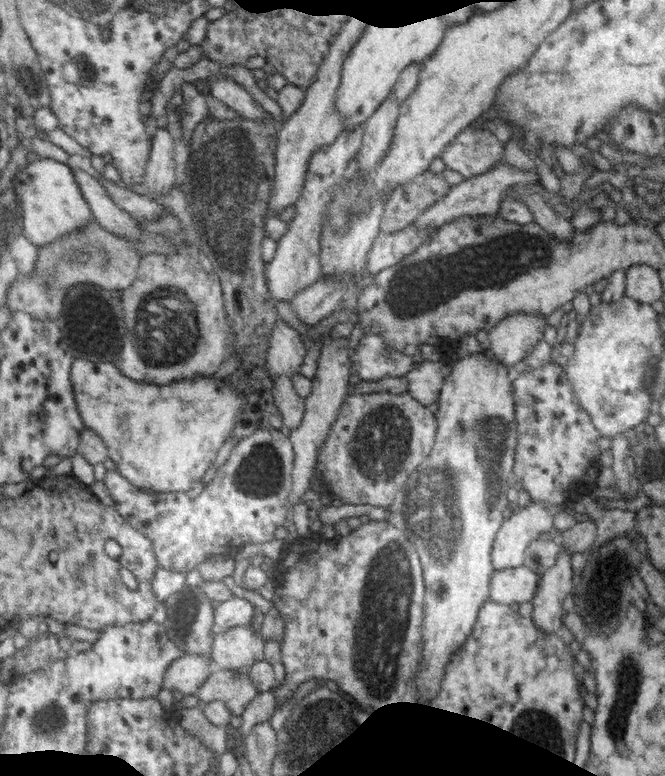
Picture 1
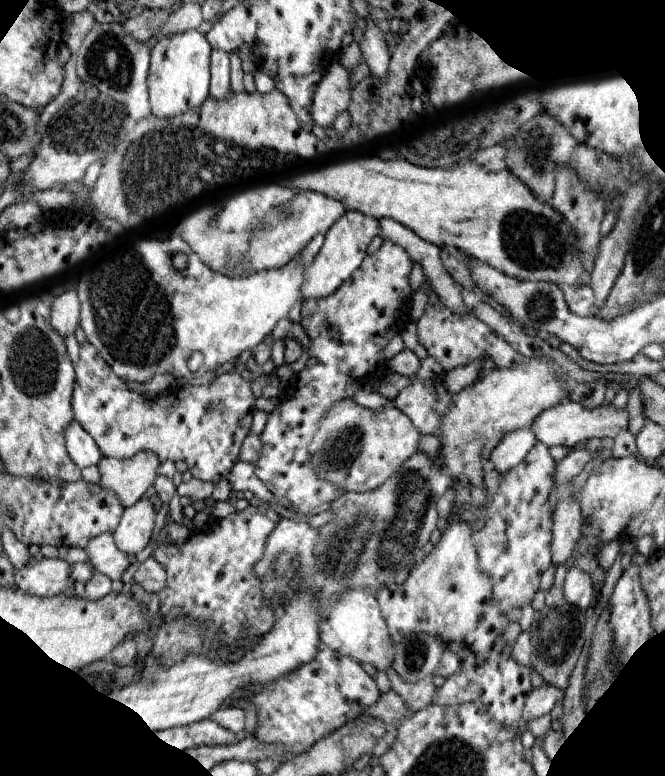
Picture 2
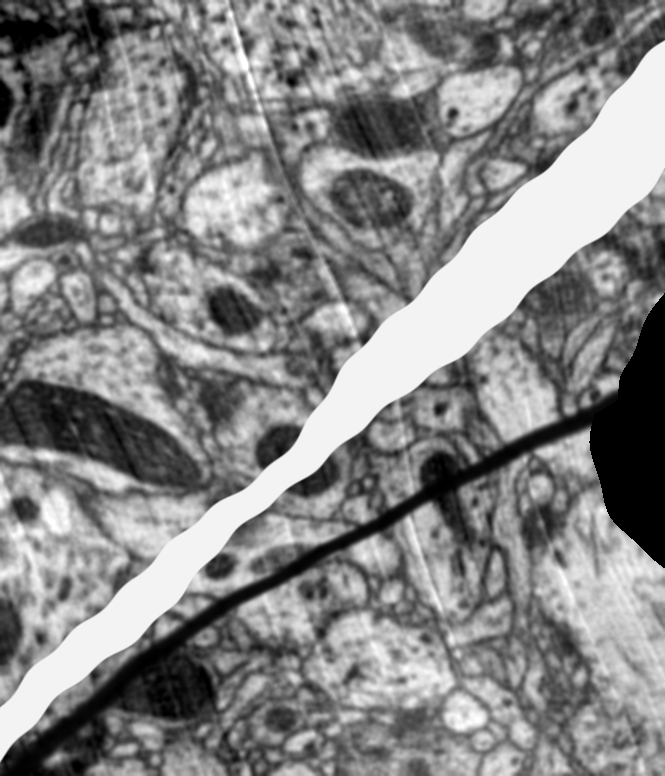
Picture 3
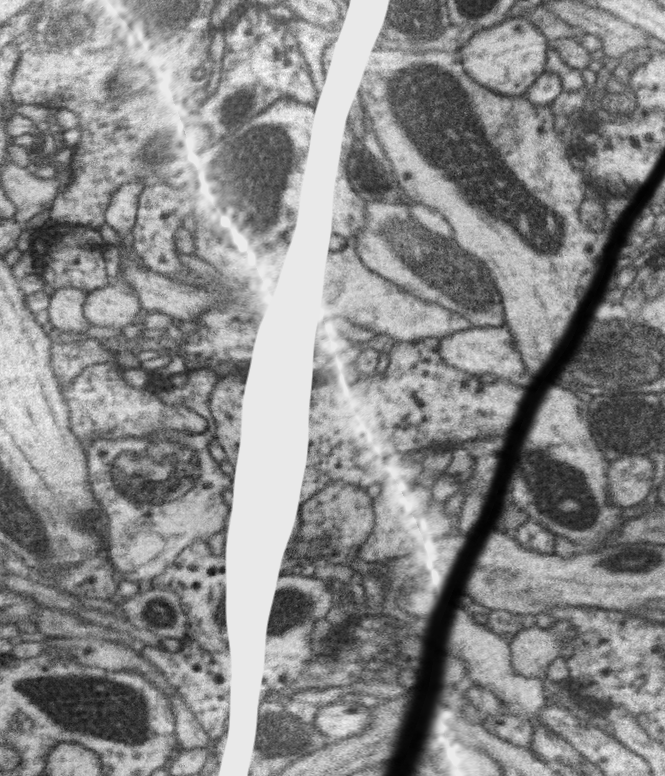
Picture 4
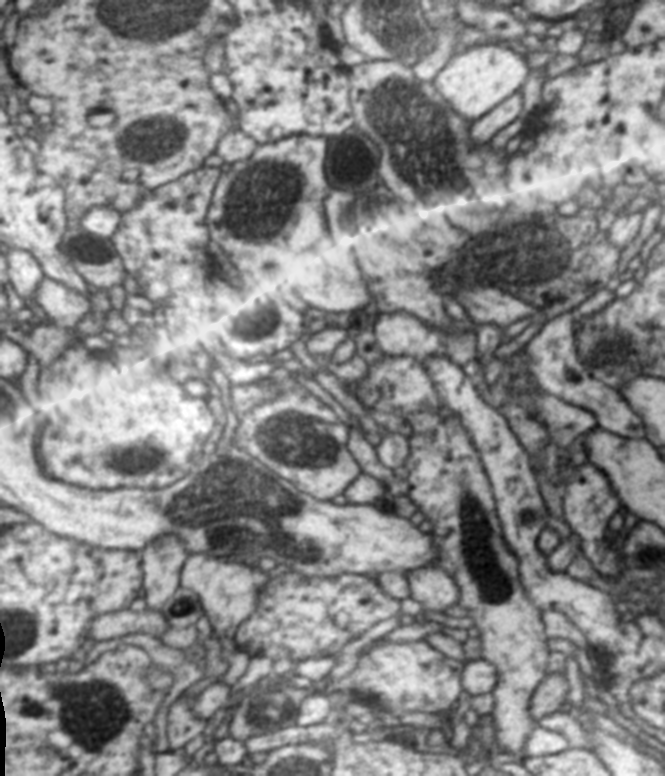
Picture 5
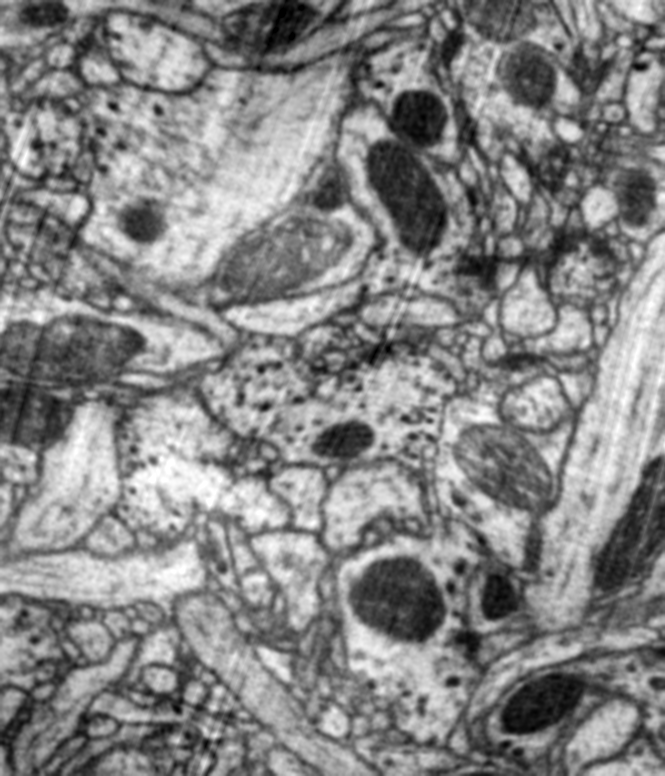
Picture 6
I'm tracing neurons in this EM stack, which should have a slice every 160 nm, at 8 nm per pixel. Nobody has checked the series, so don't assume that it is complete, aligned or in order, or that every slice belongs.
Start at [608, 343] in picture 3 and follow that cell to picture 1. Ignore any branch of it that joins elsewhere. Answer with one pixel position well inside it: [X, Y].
[230, 92]

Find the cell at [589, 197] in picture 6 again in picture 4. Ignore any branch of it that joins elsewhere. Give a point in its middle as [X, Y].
[31, 194]

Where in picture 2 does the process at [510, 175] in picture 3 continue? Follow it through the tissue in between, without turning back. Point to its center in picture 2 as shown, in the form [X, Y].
[332, 95]

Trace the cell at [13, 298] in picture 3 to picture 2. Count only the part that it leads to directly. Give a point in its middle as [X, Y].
[134, 531]

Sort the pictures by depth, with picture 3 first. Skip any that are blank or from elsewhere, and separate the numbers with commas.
3, 1, 5, 2, 4, 6

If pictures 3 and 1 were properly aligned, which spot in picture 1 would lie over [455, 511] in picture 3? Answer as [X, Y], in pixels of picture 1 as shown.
[473, 264]

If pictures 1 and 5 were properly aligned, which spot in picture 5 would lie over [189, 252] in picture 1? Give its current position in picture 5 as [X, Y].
[454, 225]

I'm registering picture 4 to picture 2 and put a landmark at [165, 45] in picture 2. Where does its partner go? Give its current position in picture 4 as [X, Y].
[519, 36]

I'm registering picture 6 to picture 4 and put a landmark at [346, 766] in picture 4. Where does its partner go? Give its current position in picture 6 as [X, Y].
[330, 766]

